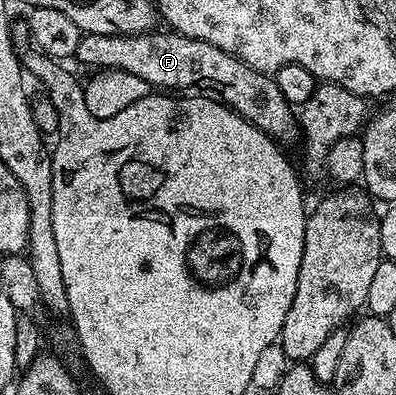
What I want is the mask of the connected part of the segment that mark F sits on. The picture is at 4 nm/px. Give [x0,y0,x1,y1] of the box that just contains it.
[73,30,299,142]

